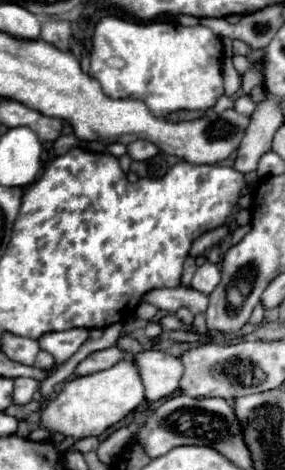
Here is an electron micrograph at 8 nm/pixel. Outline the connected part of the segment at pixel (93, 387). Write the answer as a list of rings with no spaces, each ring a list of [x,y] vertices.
[[[125,358],[115,366],[101,370],[97,374],[87,374],[67,380],[61,392],[53,400],[49,400],[45,408],[41,408],[39,428],[45,428],[49,432],[59,432],[75,440],[87,436],[101,436],[107,428],[111,428],[127,414],[131,414],[141,404],[141,400],[145,400],[145,392],[139,372],[131,362],[131,358]]]

